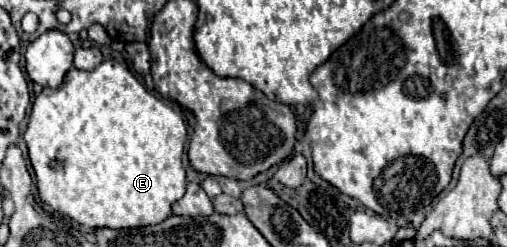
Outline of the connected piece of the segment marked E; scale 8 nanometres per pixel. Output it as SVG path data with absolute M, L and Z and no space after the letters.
M103 61L93 71L71 67L57 89L49 91L45 87L31 107L29 127L23 139L35 169L41 201L89 229L155 225L165 221L173 213L173 203L185 195L187 179L181 161L187 141L185 121L117 61Z

